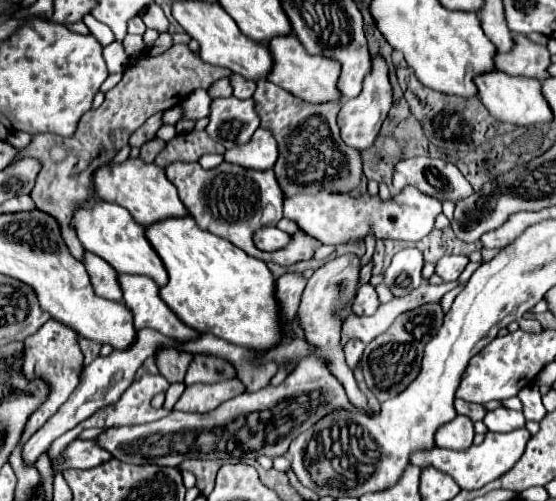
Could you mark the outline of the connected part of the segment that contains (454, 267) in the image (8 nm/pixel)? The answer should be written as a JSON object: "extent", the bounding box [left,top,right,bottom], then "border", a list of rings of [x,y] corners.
{"extent":[436,255,468,281],"border":[[[444,255],[436,263],[436,273],[444,281],[456,281],[466,265],[468,265],[468,257],[466,255]]]}

